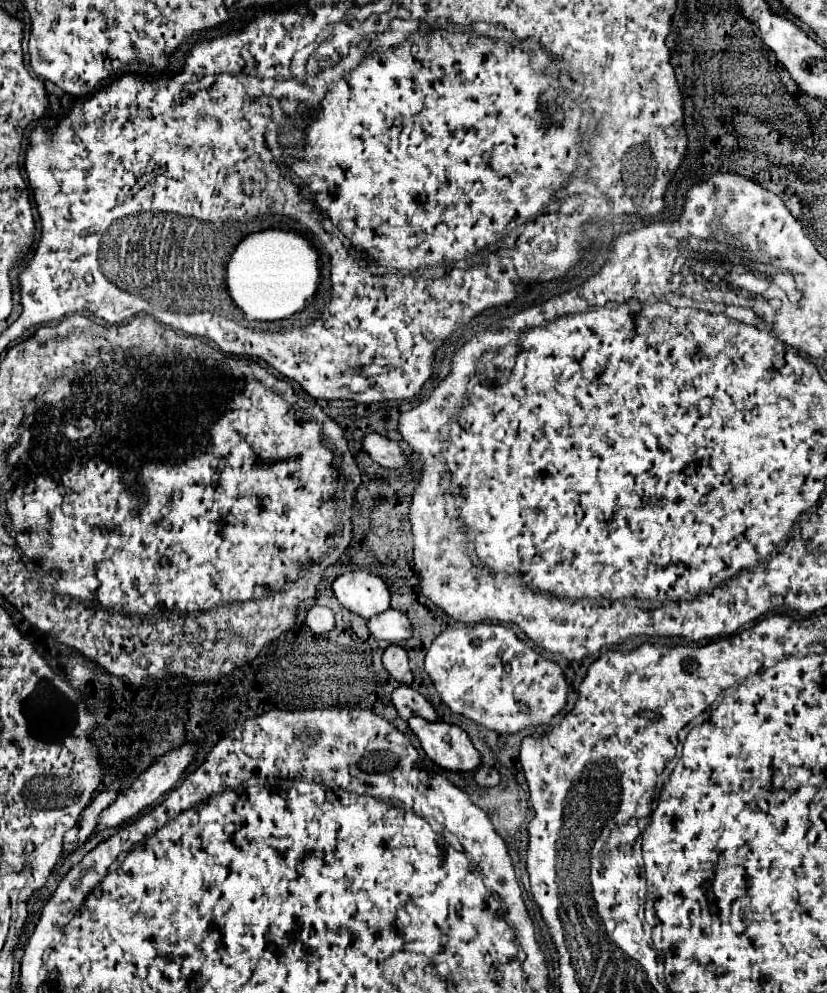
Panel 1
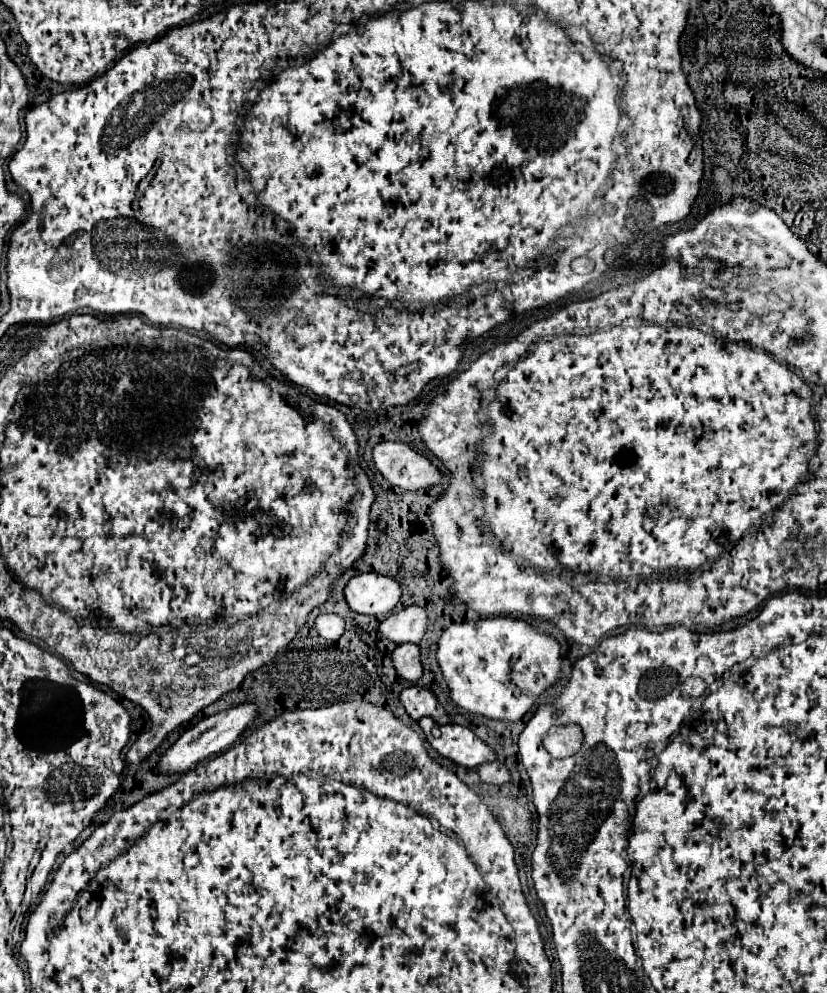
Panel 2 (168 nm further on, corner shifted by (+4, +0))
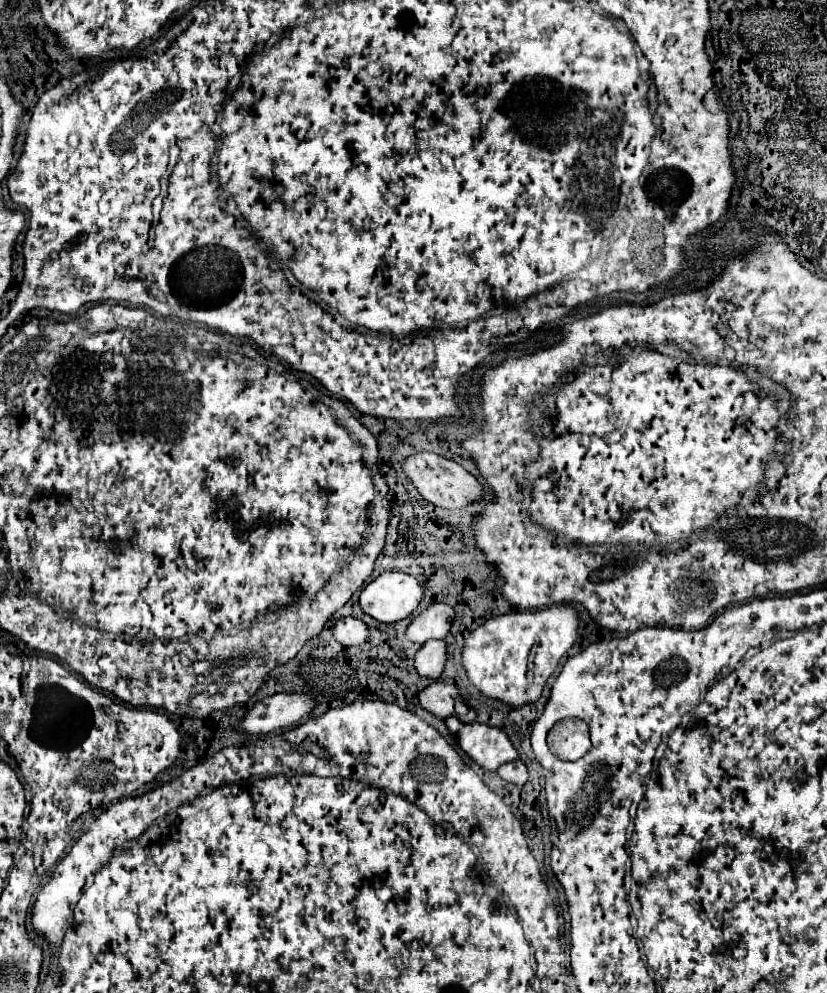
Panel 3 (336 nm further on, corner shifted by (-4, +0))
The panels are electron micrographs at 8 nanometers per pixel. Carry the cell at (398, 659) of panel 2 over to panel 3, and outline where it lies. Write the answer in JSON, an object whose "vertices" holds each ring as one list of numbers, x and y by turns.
{"vertices":[[428,641,416,655,416,669,422,677,428,679,438,679,444,673,444,665,446,665,446,641]]}

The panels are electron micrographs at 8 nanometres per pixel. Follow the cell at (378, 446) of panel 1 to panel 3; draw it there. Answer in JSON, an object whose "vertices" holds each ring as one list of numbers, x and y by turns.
{"vertices":[[418,453,418,455,408,457,404,461,404,471,406,471,408,479,416,485,420,495,436,507,444,507,444,509,452,509,452,511,464,509,466,505,476,503,484,495,484,489,474,475,470,475,462,465,458,465,450,459,438,457,434,453]]}

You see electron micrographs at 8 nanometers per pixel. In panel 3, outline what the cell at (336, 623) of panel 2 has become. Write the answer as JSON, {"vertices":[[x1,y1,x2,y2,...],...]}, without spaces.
{"vertices":[[344,617,340,619,334,627,334,637,336,641,340,641,342,645,364,645,368,643,370,635,368,635,368,627,364,621,360,619,354,619,354,617]]}

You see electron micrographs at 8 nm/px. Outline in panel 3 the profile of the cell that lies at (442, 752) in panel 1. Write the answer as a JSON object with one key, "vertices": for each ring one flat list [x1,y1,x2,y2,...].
{"vertices":[[478,721,460,727,458,743,482,769,488,771,498,771,500,765,518,759,518,751,502,729]]}

